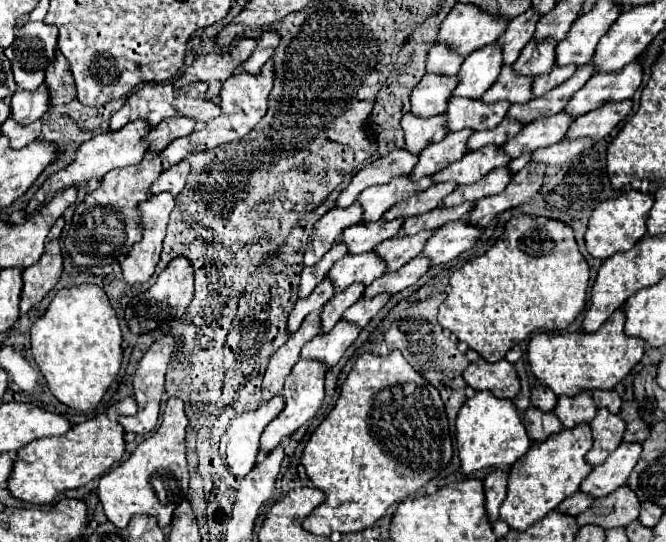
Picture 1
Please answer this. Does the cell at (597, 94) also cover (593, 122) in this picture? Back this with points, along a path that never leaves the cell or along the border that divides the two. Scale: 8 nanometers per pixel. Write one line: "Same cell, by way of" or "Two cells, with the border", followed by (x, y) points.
Two cells, with the border (574, 119), (597, 110), (598, 107), (604, 106), (606, 103), (624, 102), (631, 99)

